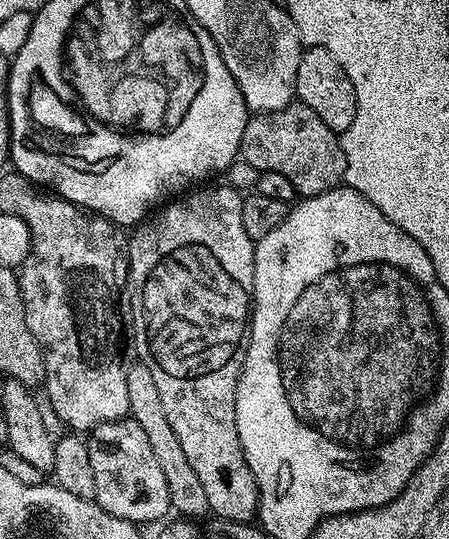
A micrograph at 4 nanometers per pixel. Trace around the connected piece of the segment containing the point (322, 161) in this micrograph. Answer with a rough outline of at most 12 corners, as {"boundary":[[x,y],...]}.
{"boundary":[[310,106],[262,112],[240,156],[297,197],[341,187],[341,137]]}

